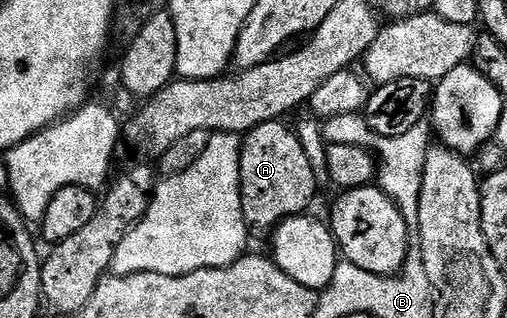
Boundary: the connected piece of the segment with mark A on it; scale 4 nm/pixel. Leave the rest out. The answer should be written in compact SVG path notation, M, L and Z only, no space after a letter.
M277 120L274 122L263 122L258 124L258 128L249 130L247 134L243 135L240 143L240 195L242 196L242 212L244 213L244 223L248 225L253 231L268 230L267 232L275 231L277 226L280 226L288 218L298 218L305 213L304 210L316 198L316 186L318 180L314 176L314 168L310 168L310 159L306 157L306 148L302 148L302 140L296 135L295 129L290 125L287 126L287 121Z

